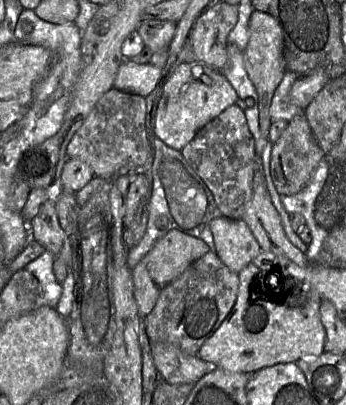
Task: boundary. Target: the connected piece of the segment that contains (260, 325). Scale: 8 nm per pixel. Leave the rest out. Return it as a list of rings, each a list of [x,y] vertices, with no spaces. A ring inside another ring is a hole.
[[[251,262],[246,265],[240,272],[239,272],[239,289],[237,293],[237,298],[235,304],[228,314],[228,316],[224,319],[221,323],[219,328],[215,331],[215,333],[207,339],[204,344],[201,346],[197,356],[204,362],[210,364],[212,367],[219,367],[224,370],[230,372],[241,372],[246,374],[253,374],[257,371],[260,371],[266,367],[271,367],[277,364],[286,364],[286,363],[295,363],[302,358],[310,358],[310,357],[319,357],[321,354],[324,353],[324,344],[326,339],[325,328],[320,319],[320,305],[321,305],[321,296],[313,289],[310,290],[309,293],[305,293],[304,296],[300,299],[289,299],[291,303],[289,305],[275,305],[272,303],[273,298],[278,294],[278,292],[272,291],[271,293],[263,286],[265,280],[260,280],[256,278],[259,274],[260,270]]]

